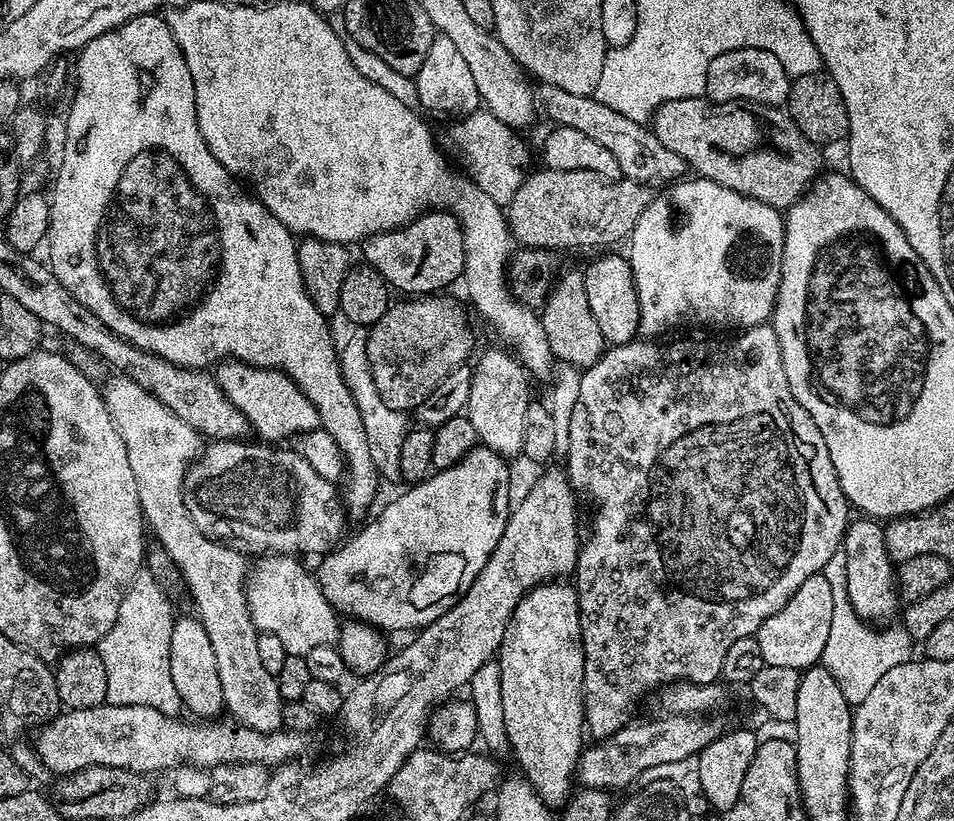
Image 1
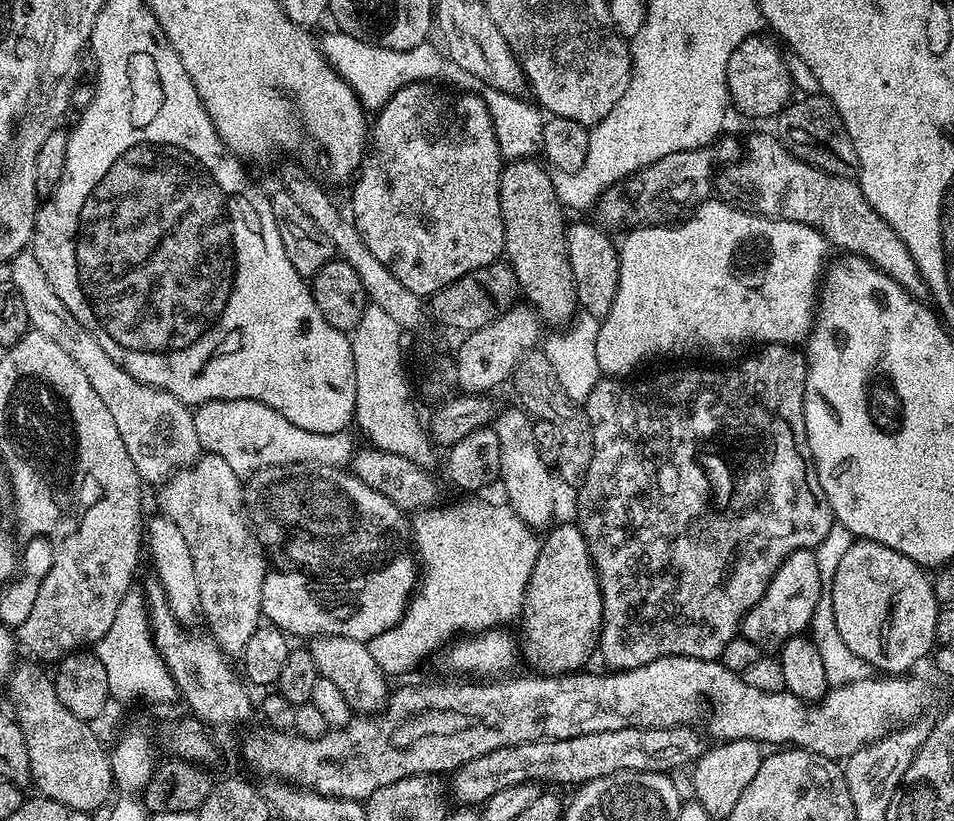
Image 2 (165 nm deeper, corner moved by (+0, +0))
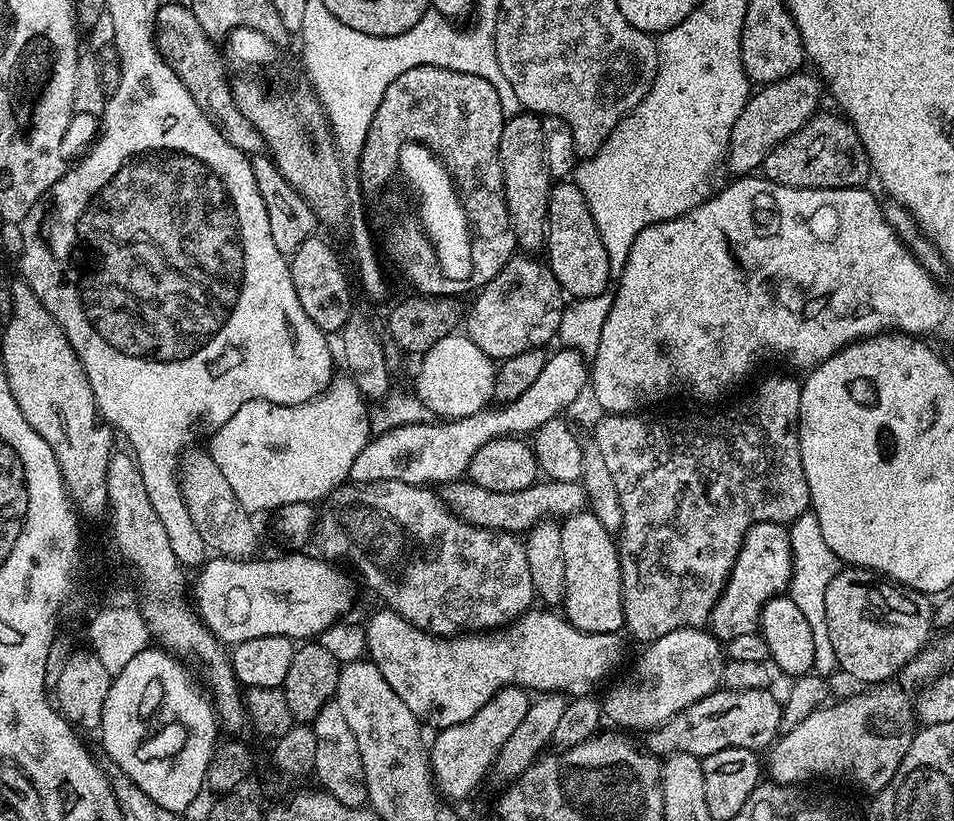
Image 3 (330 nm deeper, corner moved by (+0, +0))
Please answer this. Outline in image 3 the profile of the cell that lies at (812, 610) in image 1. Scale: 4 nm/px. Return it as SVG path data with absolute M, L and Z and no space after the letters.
M774 520L750 526L740 543L732 573L712 611L711 634L720 642L727 642L738 638L738 634L757 631L764 604L775 596L787 593L791 581L792 547L788 541L788 528Z

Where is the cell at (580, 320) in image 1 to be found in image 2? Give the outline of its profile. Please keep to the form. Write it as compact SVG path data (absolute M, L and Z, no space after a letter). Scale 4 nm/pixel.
M536 158L505 163L500 173L500 209L504 223L503 255L520 283L523 299L536 309L545 325L567 325L576 316L578 305L568 257L566 212L558 194L554 194L552 172Z

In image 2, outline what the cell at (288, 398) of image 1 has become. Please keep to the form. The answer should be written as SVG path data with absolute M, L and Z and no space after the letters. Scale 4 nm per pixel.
M211 400L210 402L199 405L199 407L193 411L192 417L194 418L194 430L198 430L198 442L200 443L201 449L203 449L205 453L221 456L237 474L245 474L244 472L248 472L247 474L255 474L259 472L261 468L278 468L281 466L327 466L330 468L340 468L341 466L347 465L354 455L351 431L345 430L342 432L331 432L330 434L307 432L298 426L294 426L286 418L282 418L282 414L278 414L273 408L268 408L266 405L259 404L253 400Z

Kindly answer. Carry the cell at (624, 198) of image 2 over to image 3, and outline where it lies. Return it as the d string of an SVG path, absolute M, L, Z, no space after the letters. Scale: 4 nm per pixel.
M801 70L773 84L763 85L749 95L728 138L726 168L728 164L733 177L755 173L763 165L766 154L770 154L774 145L794 134L804 123L817 115L821 107L820 88L822 92L821 81L811 71Z

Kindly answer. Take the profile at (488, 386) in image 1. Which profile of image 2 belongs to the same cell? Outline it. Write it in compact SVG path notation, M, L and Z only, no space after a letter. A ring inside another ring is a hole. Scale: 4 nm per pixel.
M513 406L495 417L494 427L498 434L500 447L499 483L504 483L507 503L511 504L517 514L530 526L538 526L549 522L552 511L556 508L556 484L554 472L546 463L538 450L537 433L532 432L533 421L527 412L519 406ZM532 423L532 424L531 424ZM548 468L549 469L548 469ZM552 476L553 480L552 481ZM556 483L556 484L555 484Z

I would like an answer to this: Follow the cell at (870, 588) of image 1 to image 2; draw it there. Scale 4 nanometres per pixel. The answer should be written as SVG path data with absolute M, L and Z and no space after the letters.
M853 539L850 550L842 554L842 562L838 562L838 570L834 570L832 589L832 605L834 606L834 626L838 626L838 634L842 634L842 642L858 658L868 663L869 669L880 674L908 674L912 667L933 651L937 643L936 620L938 601L932 589L932 580L925 569L916 564L906 554L898 554L898 550L890 550L873 540Z

